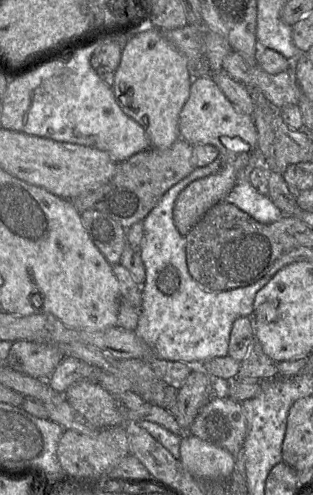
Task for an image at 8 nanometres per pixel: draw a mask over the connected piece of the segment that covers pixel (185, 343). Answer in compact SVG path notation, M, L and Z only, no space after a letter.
M220 157L204 167L196 167L188 176L172 186L143 220L144 236L141 258L146 279L142 287L142 305L136 335L145 342L153 358L181 361L193 369L214 357L228 355L230 332L234 321L253 311L256 293L271 278L263 276L255 283L230 290L204 288L190 275L186 262L186 238L177 230L173 208L180 192L195 180L215 174L221 166Z

